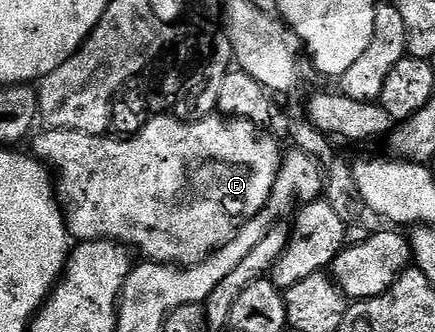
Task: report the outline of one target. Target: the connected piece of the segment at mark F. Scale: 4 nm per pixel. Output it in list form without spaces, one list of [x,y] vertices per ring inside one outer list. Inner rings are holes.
[[[174,115],[153,117],[146,122],[148,125],[136,137],[131,137],[128,141],[118,141],[117,138],[111,137],[112,135],[94,137],[88,133],[47,127],[42,130],[44,133],[36,132],[34,134],[33,140],[30,142],[30,145],[32,144],[30,152],[42,161],[53,174],[53,185],[57,190],[57,200],[63,210],[63,219],[67,222],[67,232],[76,242],[117,241],[120,245],[128,246],[132,250],[140,249],[146,260],[157,261],[161,265],[178,265],[180,267],[199,265],[209,254],[216,253],[239,228],[245,223],[249,223],[249,219],[257,216],[269,203],[273,183],[277,183],[277,175],[279,174],[281,160],[279,145],[267,134],[266,128],[254,125],[251,121],[224,119],[219,115],[212,115],[192,122],[180,121]]]

